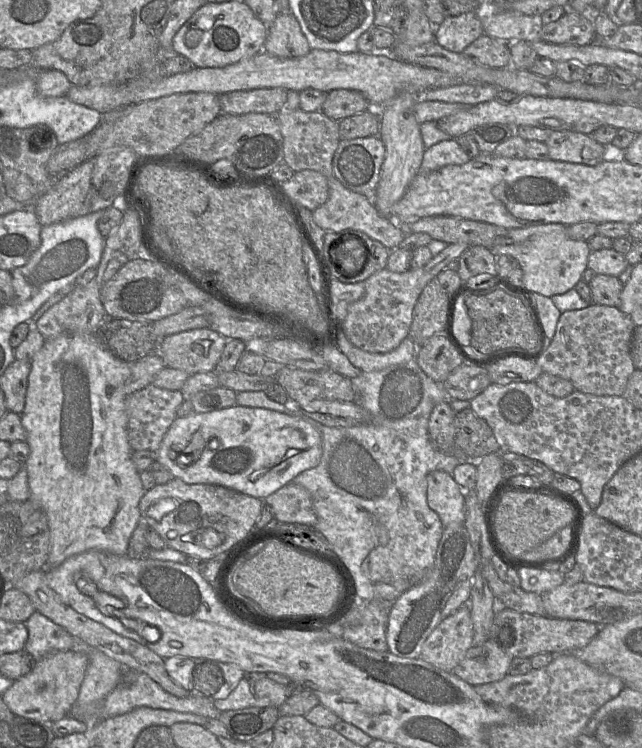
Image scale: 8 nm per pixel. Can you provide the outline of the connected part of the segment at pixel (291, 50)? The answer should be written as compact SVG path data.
M280 11L268 27L265 52L280 58L302 57L311 50L296 18L289 11Z

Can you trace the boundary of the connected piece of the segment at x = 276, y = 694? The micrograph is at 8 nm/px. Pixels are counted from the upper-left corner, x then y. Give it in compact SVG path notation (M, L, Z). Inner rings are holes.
M245 673L239 683L224 698L213 700L220 711L245 708L279 708L287 700L286 686L267 677L266 673Z

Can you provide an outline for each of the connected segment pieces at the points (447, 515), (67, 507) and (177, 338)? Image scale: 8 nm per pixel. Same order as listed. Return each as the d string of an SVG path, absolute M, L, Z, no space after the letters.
M435 470L427 475L427 503L438 514L444 527L464 524L465 490L451 473Z
M64 334L52 338L46 338L41 349L34 355L31 370L28 376L25 406L20 414L21 422L26 430L26 442L30 447L28 459L24 467L28 475L30 489L30 500L40 505L48 518L50 530L50 552L47 567L55 568L67 558L89 550L99 550L114 555L123 556L127 554L130 537L140 521L139 503L145 493L132 461L132 449L127 434L127 413L125 408L125 382L130 376L130 364L111 353L103 346L96 334Z
M197 328L182 331L162 338L157 353L161 355L166 367L180 369L190 375L216 371L227 339L210 328Z

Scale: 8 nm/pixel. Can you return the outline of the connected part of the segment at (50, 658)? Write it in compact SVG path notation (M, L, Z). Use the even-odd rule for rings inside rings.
M74 650L48 654L35 662L32 670L13 680L2 698L12 713L39 722L58 721L67 715L76 702L88 667L86 654Z

